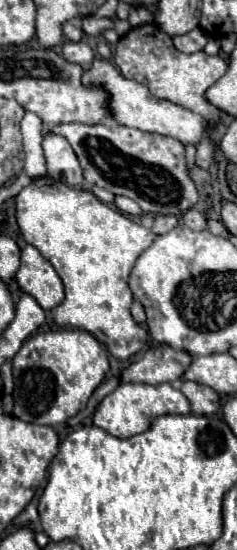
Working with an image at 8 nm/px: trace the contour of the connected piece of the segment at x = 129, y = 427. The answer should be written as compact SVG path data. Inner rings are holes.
M123 382L119 384L109 396L103 398L103 402L97 406L93 414L93 424L97 428L103 428L111 436L117 438L131 438L139 432L145 432L149 428L149 422L157 416L163 414L189 414L189 400L181 390L175 390L171 384L133 384L133 382Z

